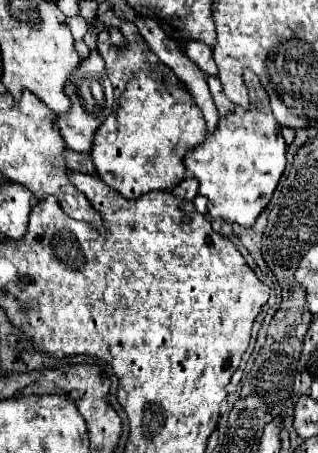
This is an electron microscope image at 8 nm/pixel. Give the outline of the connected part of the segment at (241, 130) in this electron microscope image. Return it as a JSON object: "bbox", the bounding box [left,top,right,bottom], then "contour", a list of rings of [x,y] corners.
{"bbox":[185,69,287,227],"contour":[[[249,69],[245,71],[251,109],[245,113],[229,113],[219,119],[217,131],[199,147],[185,155],[187,171],[199,181],[199,195],[209,199],[209,217],[251,227],[259,213],[267,207],[273,191],[285,171],[287,145],[279,123],[269,109],[269,97]]]}

